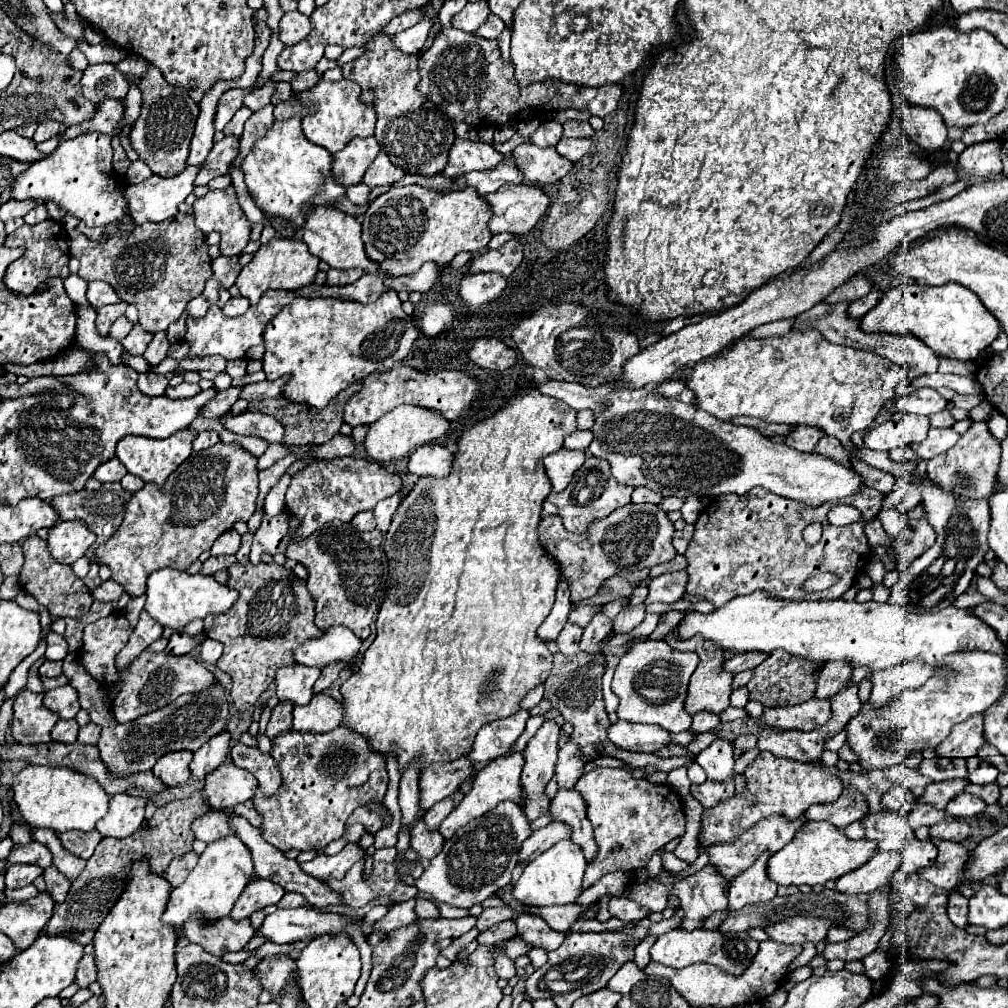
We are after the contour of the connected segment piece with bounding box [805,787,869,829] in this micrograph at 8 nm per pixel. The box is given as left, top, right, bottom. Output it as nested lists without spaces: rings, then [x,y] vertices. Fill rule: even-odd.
[[[845,787],[841,797],[833,803],[823,803],[823,805],[815,805],[815,807],[809,807],[805,817],[809,821],[829,821],[833,823],[835,827],[839,829],[845,829],[847,825],[851,825],[853,821],[859,821],[865,817],[867,813],[867,801],[863,799],[863,795],[857,791],[857,789],[851,789],[851,787]],[[849,797],[855,797],[855,799],[849,799]]]

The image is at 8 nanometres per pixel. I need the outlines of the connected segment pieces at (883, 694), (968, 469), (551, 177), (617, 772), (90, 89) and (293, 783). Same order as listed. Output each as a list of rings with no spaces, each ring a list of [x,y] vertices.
[[[909,661],[909,663],[901,663],[897,667],[879,671],[875,675],[871,675],[873,691],[871,691],[869,703],[875,709],[881,709],[891,699],[895,699],[901,691],[917,689],[919,685],[923,685],[931,677],[931,673],[933,671],[927,665],[923,665],[921,661]]]
[[[973,423],[961,439],[951,447],[947,453],[937,455],[927,461],[927,473],[935,483],[947,485],[947,487],[965,487],[965,491],[959,491],[959,499],[971,499],[971,497],[989,497],[993,493],[997,467],[999,467],[999,443],[993,439],[993,435],[987,429],[987,423]]]
[[[531,141],[521,143],[513,149],[511,157],[515,159],[523,177],[531,183],[555,183],[569,173],[573,163],[557,155],[555,147],[535,147]]]
[[[597,767],[579,779],[575,789],[587,803],[587,817],[593,825],[599,847],[597,857],[587,863],[583,889],[589,889],[603,875],[615,871],[623,871],[637,883],[647,881],[647,863],[651,855],[671,839],[681,837],[685,831],[681,797],[667,785],[653,785],[645,779],[633,779],[625,769]]]
[[[111,63],[89,65],[83,71],[79,85],[91,103],[103,103],[103,99],[123,99],[129,89],[125,75]]]
[[[339,725],[337,729],[333,729],[333,731],[329,731],[329,733],[323,733],[323,735],[287,731],[285,735],[279,735],[279,737],[273,741],[273,753],[271,753],[271,755],[273,755],[273,759],[277,761],[277,767],[279,767],[279,771],[281,771],[283,785],[281,785],[281,789],[277,791],[277,795],[273,795],[273,797],[261,797],[261,791],[257,791],[255,797],[253,797],[253,803],[255,803],[255,809],[263,815],[263,825],[261,825],[261,829],[263,829],[265,841],[269,841],[271,845],[275,845],[279,851],[289,851],[289,849],[297,849],[297,851],[321,851],[325,845],[329,845],[331,841],[339,839],[339,837],[345,833],[345,821],[347,821],[347,817],[349,817],[357,807],[365,805],[369,799],[373,799],[373,801],[383,801],[383,795],[385,795],[385,791],[387,791],[389,777],[387,777],[387,769],[385,769],[383,757],[381,757],[381,761],[373,761],[375,755],[379,755],[379,753],[375,753],[373,749],[369,749],[369,745],[367,745],[365,739],[361,739],[357,733],[349,731],[349,729],[343,727],[343,725]]]

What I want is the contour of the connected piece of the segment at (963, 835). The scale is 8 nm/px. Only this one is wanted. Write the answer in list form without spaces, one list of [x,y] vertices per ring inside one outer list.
[[[945,819],[941,823],[931,825],[931,829],[929,829],[931,839],[947,839],[947,841],[963,843],[969,835],[971,835],[969,825],[959,819]]]

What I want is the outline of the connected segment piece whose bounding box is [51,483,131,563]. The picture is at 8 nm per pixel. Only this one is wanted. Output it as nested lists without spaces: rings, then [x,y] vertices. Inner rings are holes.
[[[103,483],[99,491],[73,491],[73,493],[67,493],[67,495],[57,495],[55,499],[51,499],[51,505],[53,509],[57,511],[59,519],[61,521],[67,521],[67,519],[79,519],[83,521],[93,533],[95,533],[95,543],[86,551],[85,557],[87,557],[91,563],[96,563],[95,550],[105,539],[111,537],[111,533],[117,531],[117,527],[121,525],[121,519],[125,515],[125,507],[127,507],[127,501],[129,501],[131,493],[125,491],[119,483]]]

